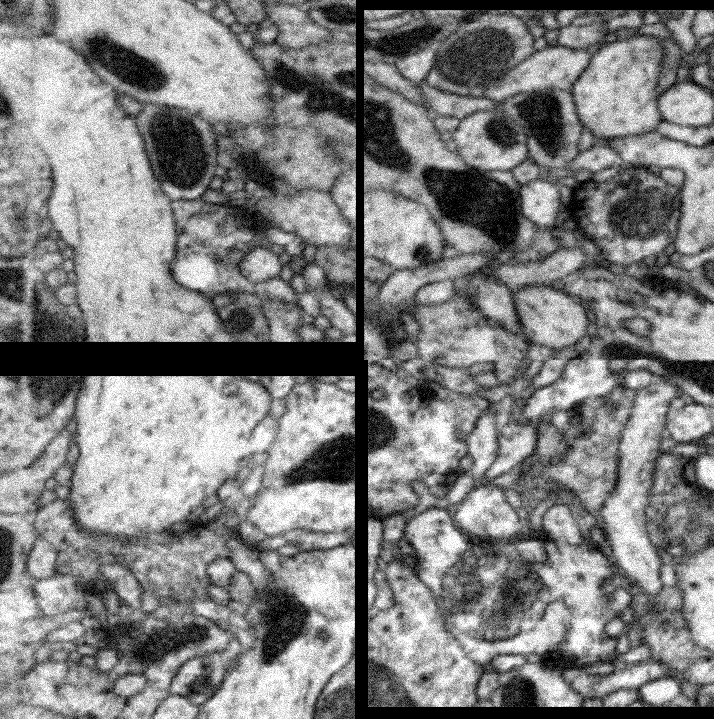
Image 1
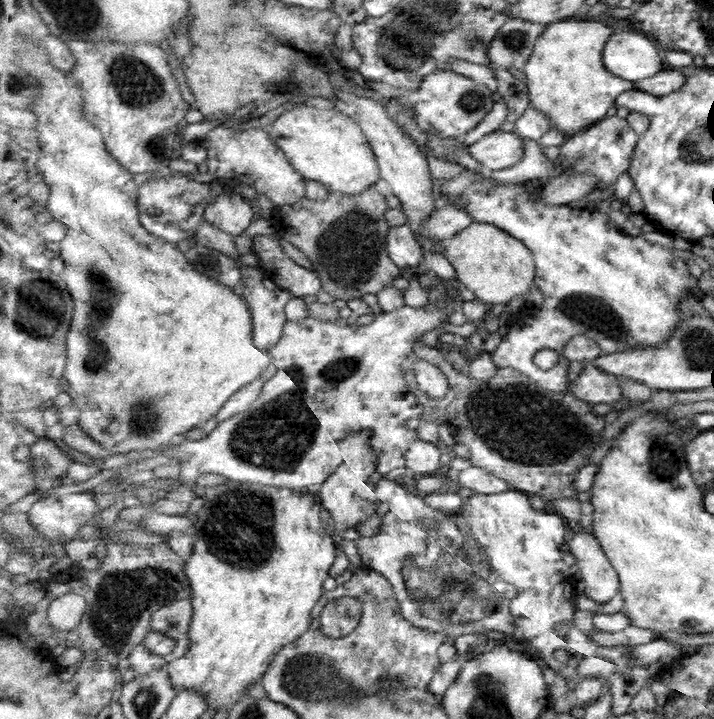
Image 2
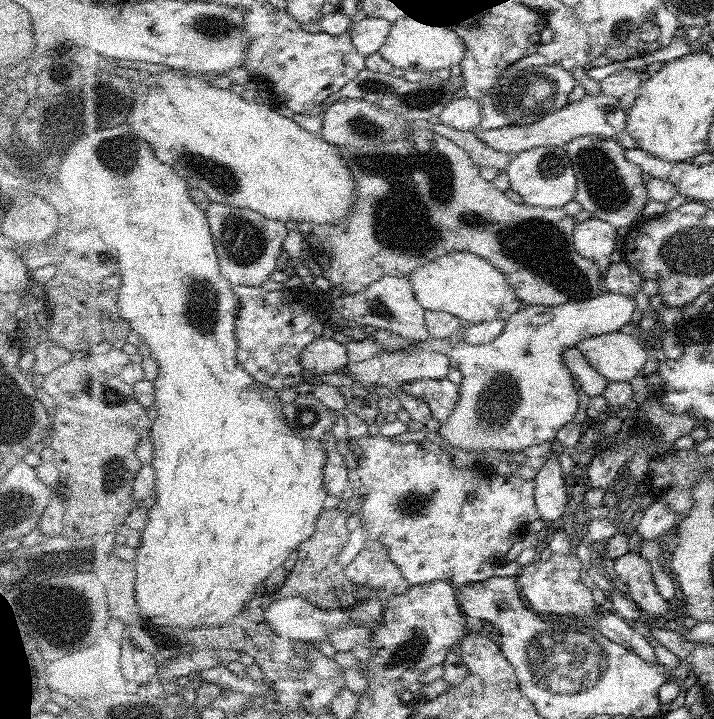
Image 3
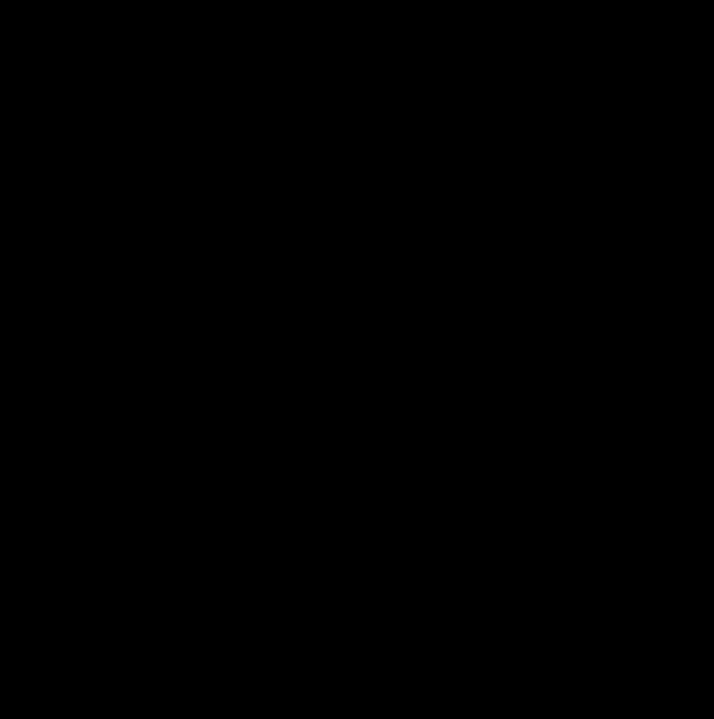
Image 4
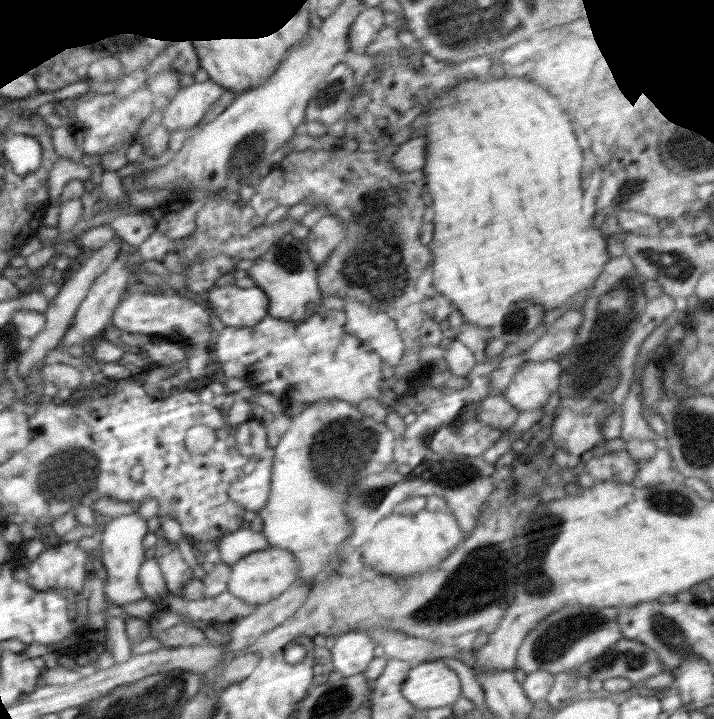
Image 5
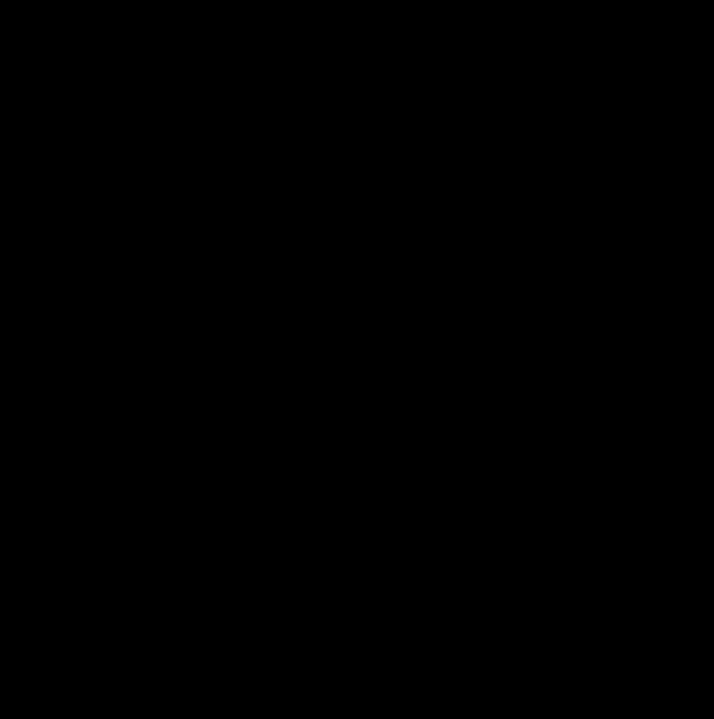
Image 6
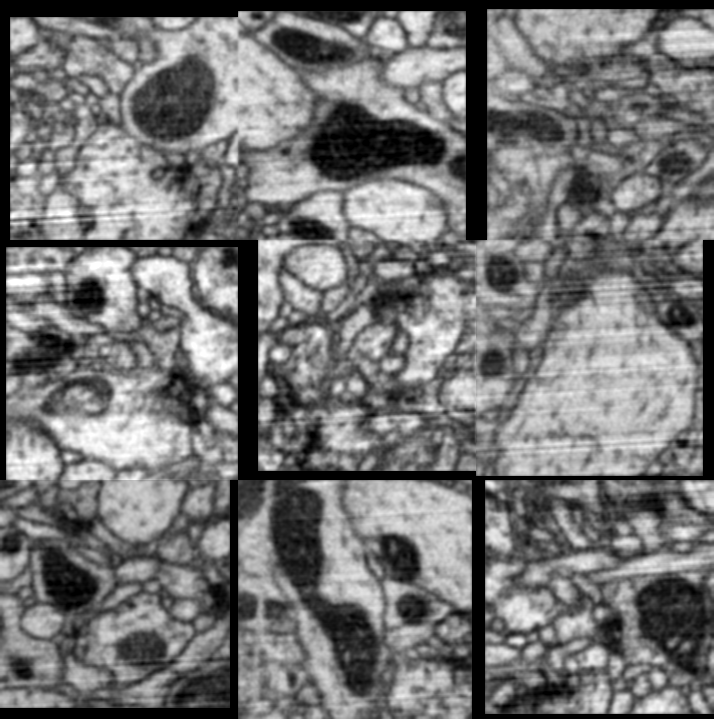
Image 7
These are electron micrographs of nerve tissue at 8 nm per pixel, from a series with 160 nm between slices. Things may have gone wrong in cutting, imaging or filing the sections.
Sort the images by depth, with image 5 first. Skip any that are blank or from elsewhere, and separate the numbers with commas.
5, 7, 3, 1, 2

